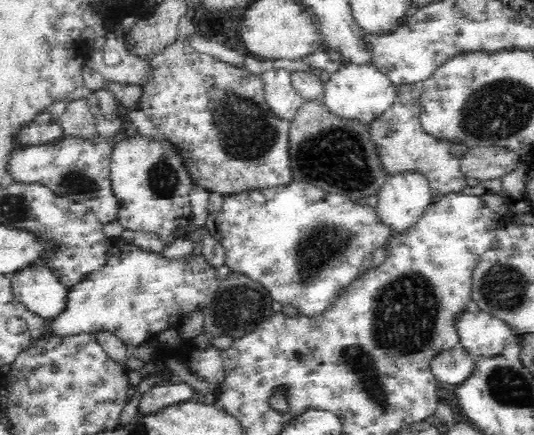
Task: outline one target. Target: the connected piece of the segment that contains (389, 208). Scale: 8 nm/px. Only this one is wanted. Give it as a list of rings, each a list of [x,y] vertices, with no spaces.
[[[405,168],[388,174],[377,196],[381,218],[401,233],[417,221],[424,207],[433,201],[434,194],[425,172]]]

